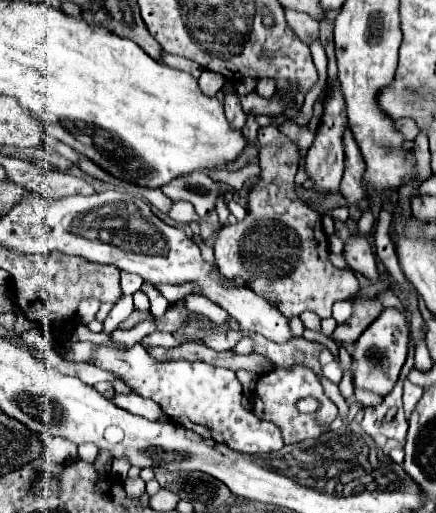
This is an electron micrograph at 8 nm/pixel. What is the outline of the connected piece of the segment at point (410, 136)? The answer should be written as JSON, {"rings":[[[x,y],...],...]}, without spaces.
{"rings":[[[401,118],[401,120],[397,120],[395,124],[397,124],[397,128],[405,134],[405,140],[415,140],[415,136],[417,136],[417,132],[419,132],[415,120],[411,120],[411,118]]]}

